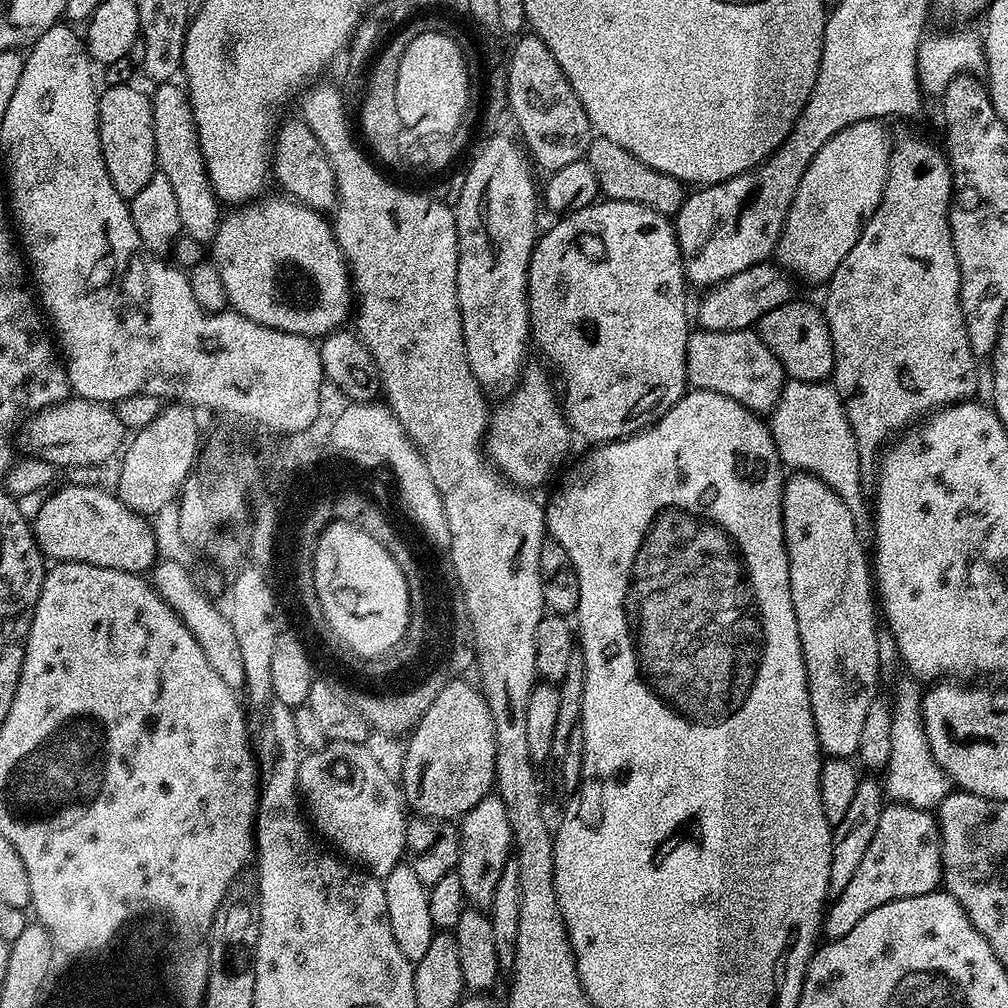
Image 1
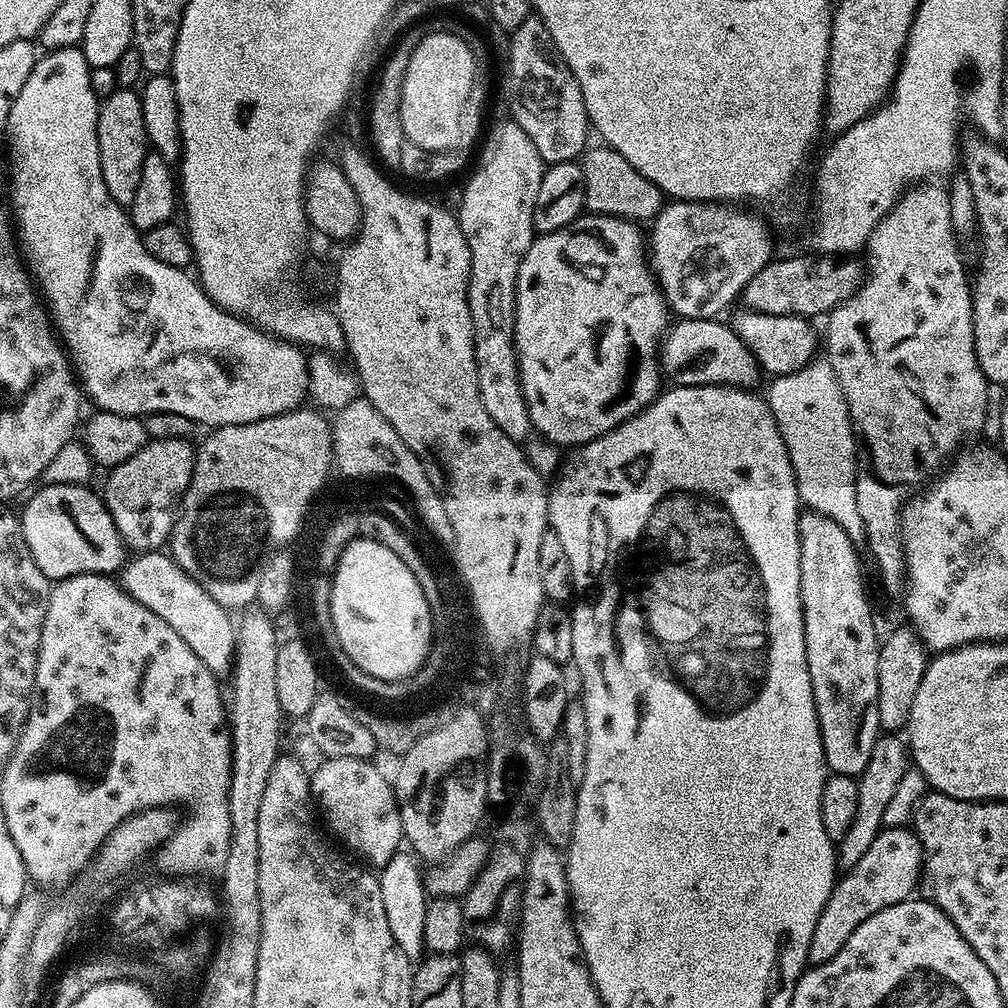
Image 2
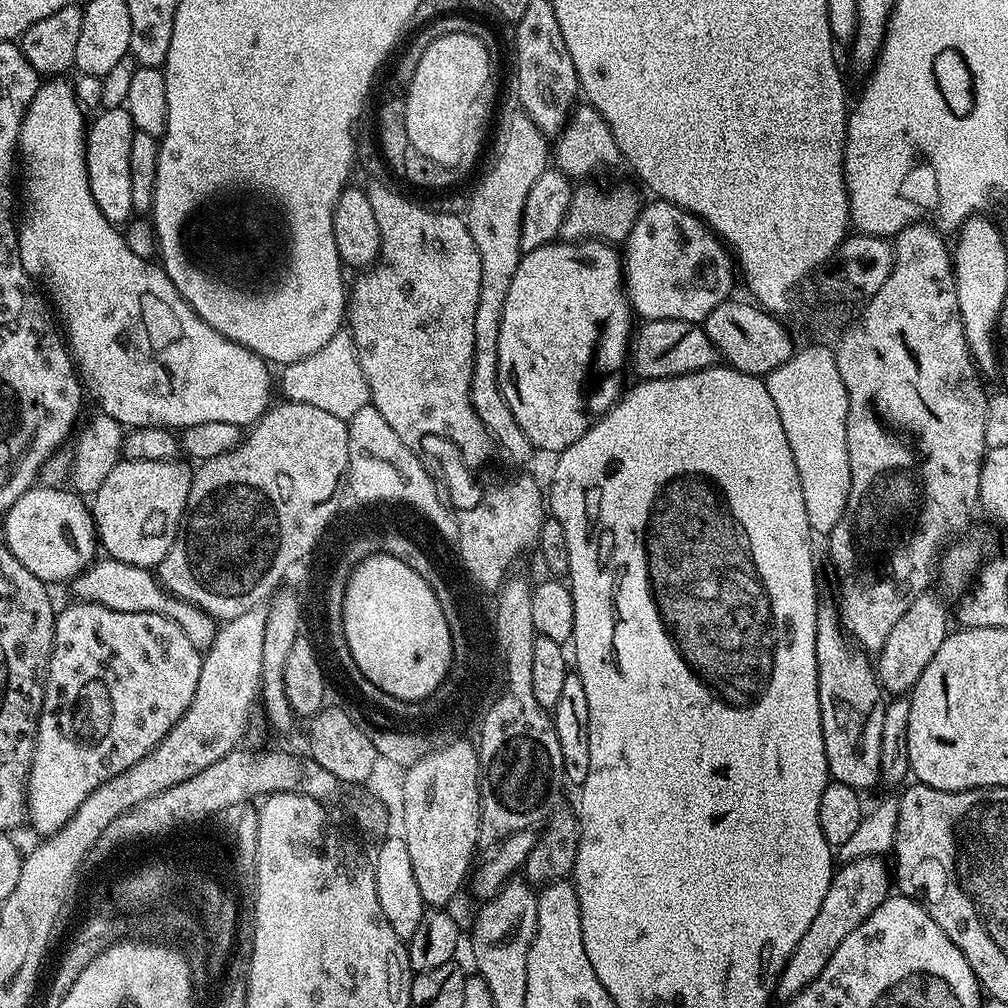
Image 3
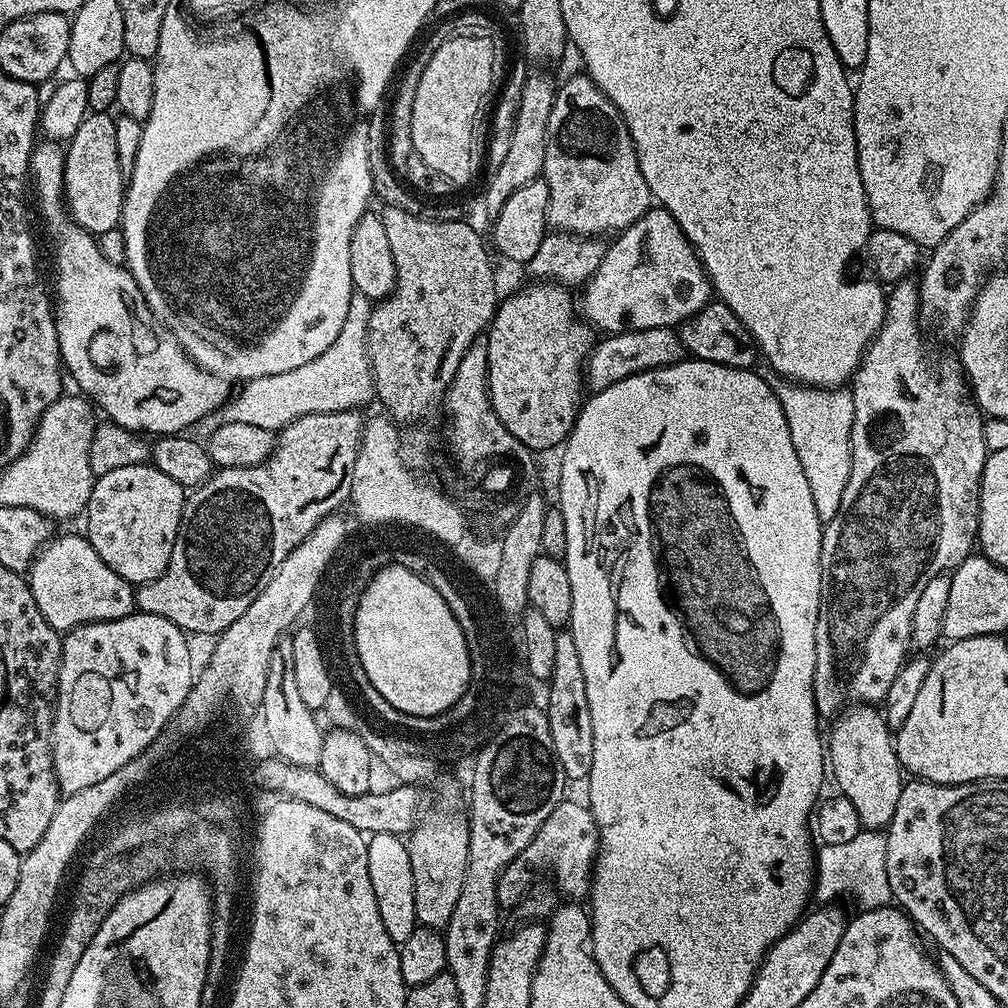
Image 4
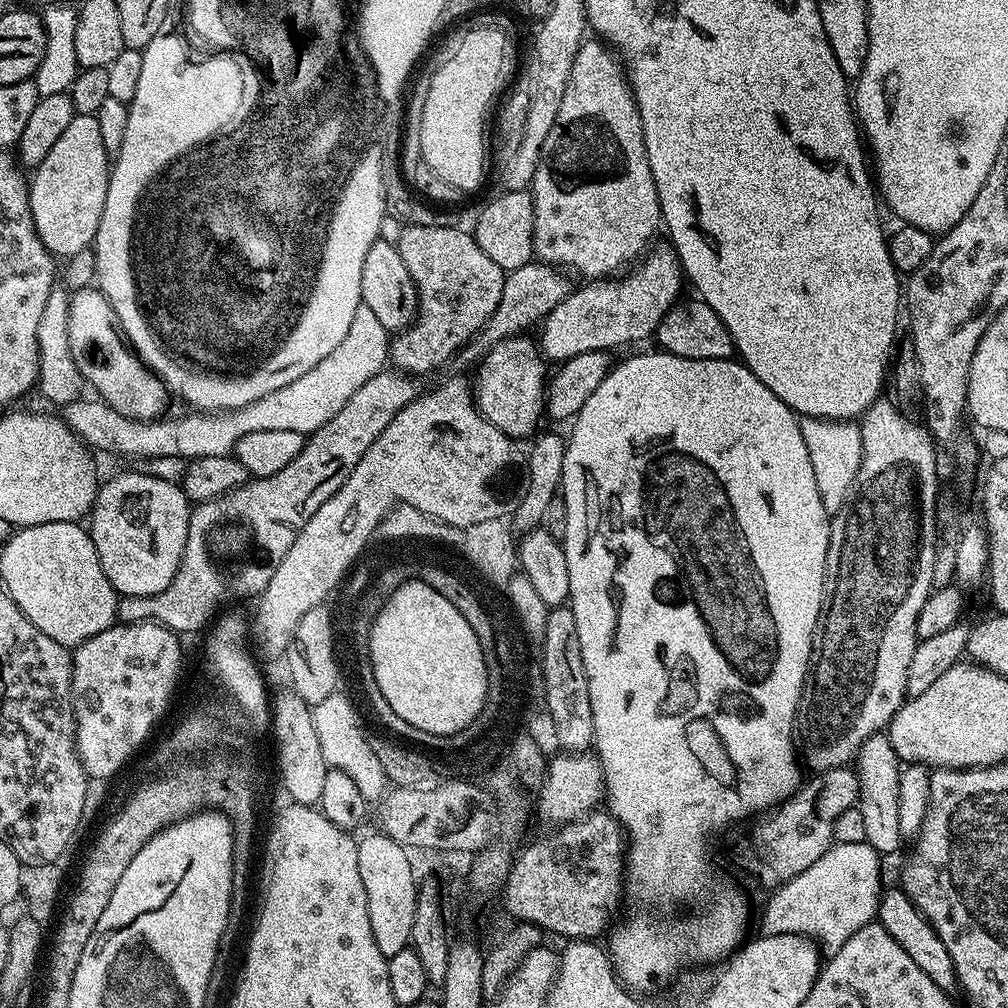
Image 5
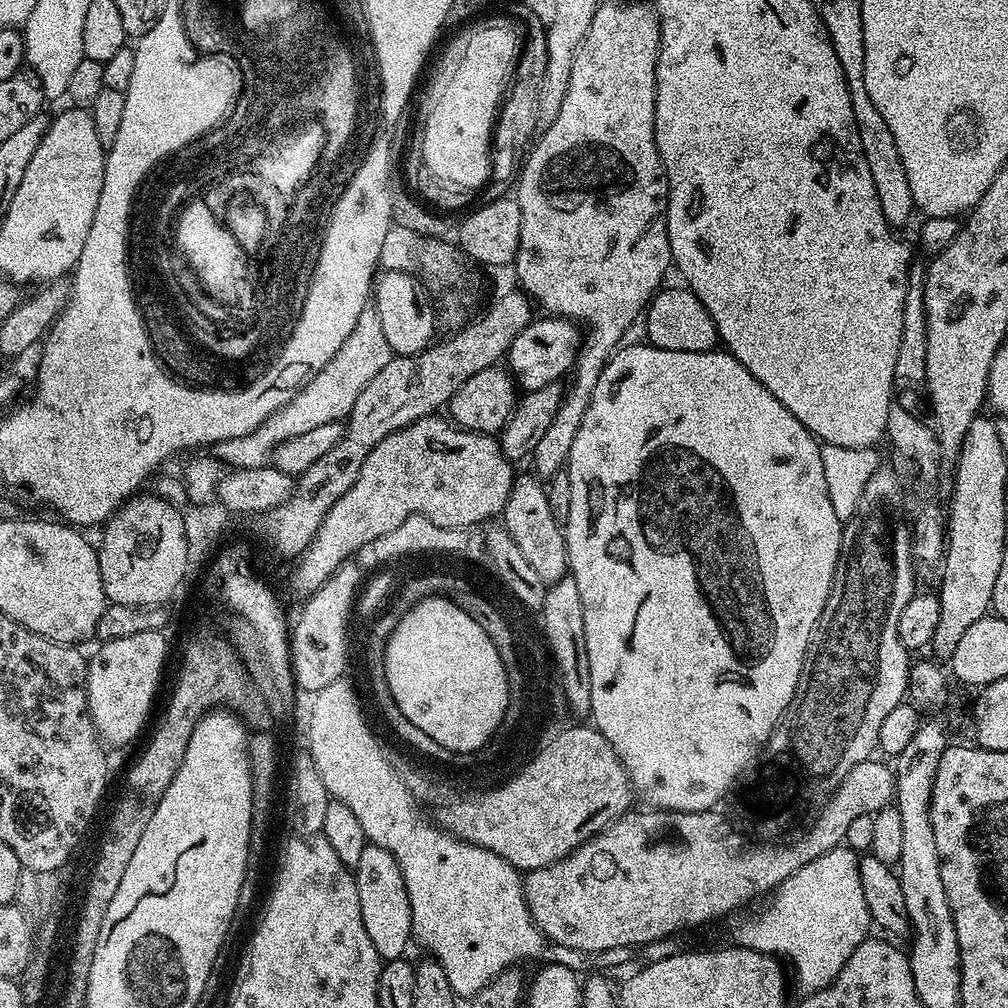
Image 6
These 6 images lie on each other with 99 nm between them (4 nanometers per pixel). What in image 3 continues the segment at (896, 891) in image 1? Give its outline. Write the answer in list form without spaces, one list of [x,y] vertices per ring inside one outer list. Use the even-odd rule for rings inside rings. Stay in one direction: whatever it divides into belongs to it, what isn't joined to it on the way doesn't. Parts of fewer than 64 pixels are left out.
[[[864,857],[861,860],[847,861],[840,866],[844,868],[835,869],[830,890],[826,890],[826,898],[822,898],[822,907],[818,910],[818,915],[814,917],[814,922],[810,922],[810,930],[802,934],[798,946],[794,946],[794,954],[790,954],[782,974],[777,979],[775,995],[779,999],[781,996],[781,1001],[791,1000],[803,988],[810,986],[810,982],[814,982],[814,978],[818,978],[818,974],[826,970],[826,962],[830,962],[834,950],[842,946],[846,934],[858,930],[858,926],[862,926],[862,922],[870,918],[870,914],[874,914],[874,910],[878,910],[878,906],[882,906],[882,902],[888,899],[890,868],[889,865],[887,868],[884,862],[879,857]]]

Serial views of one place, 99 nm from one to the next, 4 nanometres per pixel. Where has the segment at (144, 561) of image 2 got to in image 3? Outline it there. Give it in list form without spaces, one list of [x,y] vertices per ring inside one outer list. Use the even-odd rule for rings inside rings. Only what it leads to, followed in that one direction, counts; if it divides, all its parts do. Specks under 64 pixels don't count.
[[[100,558],[89,566],[80,576],[71,581],[70,588],[77,601],[85,604],[101,604],[110,610],[122,610],[123,612],[153,612],[170,618],[194,642],[194,646],[201,650],[214,642],[217,621],[212,619],[198,606],[181,600],[178,596],[171,596],[162,587],[159,579],[149,569],[130,566],[126,562],[118,562],[111,558]]]

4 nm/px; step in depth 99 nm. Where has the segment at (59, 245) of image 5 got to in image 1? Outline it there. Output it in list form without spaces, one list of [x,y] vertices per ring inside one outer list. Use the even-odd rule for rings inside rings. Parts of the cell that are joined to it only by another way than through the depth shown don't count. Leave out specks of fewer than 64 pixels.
[[[132,84],[105,87],[99,93],[100,101],[100,145],[110,174],[114,190],[126,198],[138,194],[152,173],[157,171],[154,150],[154,114],[149,93],[139,92]]]

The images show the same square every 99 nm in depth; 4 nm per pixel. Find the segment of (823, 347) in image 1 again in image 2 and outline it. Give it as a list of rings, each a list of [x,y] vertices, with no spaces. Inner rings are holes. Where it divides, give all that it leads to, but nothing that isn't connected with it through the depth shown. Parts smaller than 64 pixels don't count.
[[[740,310],[730,326],[746,342],[750,354],[760,364],[769,377],[794,374],[794,370],[800,370],[802,366],[809,364],[817,355],[816,340],[818,344],[818,332],[812,329],[813,321],[803,316],[787,316],[786,314],[762,314],[761,312],[749,312]]]

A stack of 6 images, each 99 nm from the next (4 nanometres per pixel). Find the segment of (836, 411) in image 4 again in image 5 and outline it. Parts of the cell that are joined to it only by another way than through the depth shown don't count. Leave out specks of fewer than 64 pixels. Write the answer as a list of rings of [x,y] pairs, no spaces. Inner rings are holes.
[[[805,416],[800,421],[802,438],[806,441],[806,450],[810,453],[810,462],[814,465],[814,479],[818,481],[818,494],[822,497],[822,506],[829,514],[842,510],[858,466],[862,466],[862,434],[859,423],[851,420],[823,420],[817,416]]]

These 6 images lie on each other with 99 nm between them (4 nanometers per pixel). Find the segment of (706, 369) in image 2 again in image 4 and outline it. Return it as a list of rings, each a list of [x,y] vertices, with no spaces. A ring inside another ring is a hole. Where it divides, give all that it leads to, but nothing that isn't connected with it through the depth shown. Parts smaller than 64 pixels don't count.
[[[675,327],[617,332],[600,339],[593,343],[592,352],[582,372],[582,380],[589,393],[606,390],[606,386],[614,386],[614,382],[622,378],[676,364],[686,356],[684,343],[681,342],[679,331]]]

